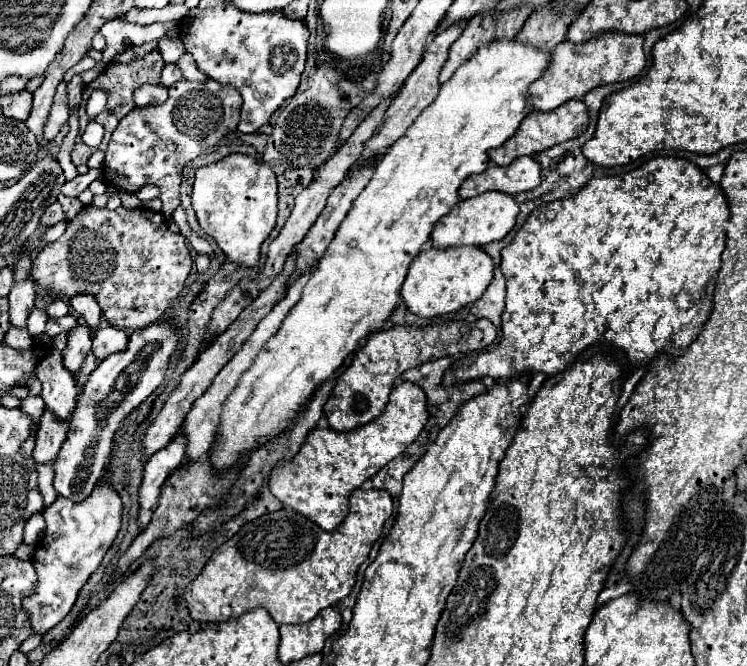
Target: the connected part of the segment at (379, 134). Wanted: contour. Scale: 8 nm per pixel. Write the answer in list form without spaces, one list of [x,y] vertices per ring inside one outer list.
[[[462,19],[462,21],[456,21],[456,23],[452,23],[452,25],[444,27],[444,29],[440,29],[440,33],[438,33],[438,31],[434,33],[432,41],[426,45],[426,51],[424,51],[424,57],[422,57],[420,65],[410,73],[410,77],[408,77],[406,83],[402,85],[400,93],[394,97],[392,105],[390,105],[388,111],[386,111],[384,123],[382,123],[382,125],[378,127],[378,131],[368,139],[366,147],[364,147],[364,153],[362,153],[362,157],[356,161],[356,165],[364,163],[364,161],[368,161],[368,159],[372,159],[372,157],[376,157],[378,153],[384,153],[398,137],[402,137],[402,135],[406,133],[406,129],[414,123],[414,119],[436,99],[438,89],[440,89],[438,75],[440,75],[440,71],[442,71],[442,67],[444,67],[444,63],[446,63],[446,59],[448,59],[448,49],[450,49],[450,45],[460,37],[460,33],[462,33],[462,29],[466,27],[466,23],[468,23],[468,21]]]

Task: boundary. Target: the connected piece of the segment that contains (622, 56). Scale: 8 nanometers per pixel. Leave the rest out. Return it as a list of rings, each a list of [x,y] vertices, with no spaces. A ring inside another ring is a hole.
[[[604,33],[586,43],[562,41],[552,51],[552,65],[538,81],[530,85],[530,99],[536,111],[552,111],[568,99],[582,99],[590,89],[606,83],[626,81],[642,73],[646,67],[646,55],[642,49],[642,35],[628,33]]]

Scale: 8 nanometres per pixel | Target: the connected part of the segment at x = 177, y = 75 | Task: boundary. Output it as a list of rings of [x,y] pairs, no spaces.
[[[166,65],[164,69],[162,69],[162,85],[164,87],[170,87],[170,85],[174,85],[176,81],[182,81],[184,77],[182,77],[182,71],[178,69],[178,65]]]

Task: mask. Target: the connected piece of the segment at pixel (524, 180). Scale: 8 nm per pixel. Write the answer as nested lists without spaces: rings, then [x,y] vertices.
[[[518,157],[506,167],[490,165],[486,171],[468,177],[460,185],[460,199],[470,199],[492,189],[508,195],[530,191],[540,185],[540,171],[540,163],[534,157]]]

